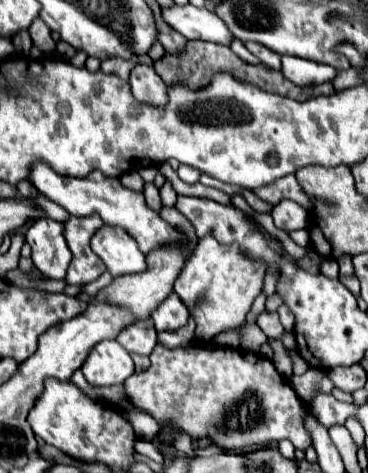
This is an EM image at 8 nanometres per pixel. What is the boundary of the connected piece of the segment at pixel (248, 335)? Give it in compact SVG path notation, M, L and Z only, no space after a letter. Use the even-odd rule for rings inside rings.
M251 324L243 330L243 338L241 338L241 348L247 350L247 348L253 348L253 352L257 352L257 348L267 342L267 336L257 328L257 324Z

